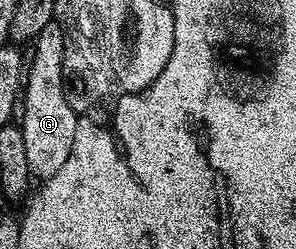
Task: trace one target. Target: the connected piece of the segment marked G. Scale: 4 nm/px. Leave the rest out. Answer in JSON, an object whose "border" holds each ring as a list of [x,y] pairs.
{"border":[[[56,21],[49,22],[47,28],[43,28],[43,32],[33,39],[31,49],[33,58],[31,54],[23,79],[23,109],[19,114],[19,125],[27,148],[30,175],[44,180],[55,176],[55,172],[63,168],[67,156],[71,156],[79,115],[71,105],[65,81],[65,30]]]}

